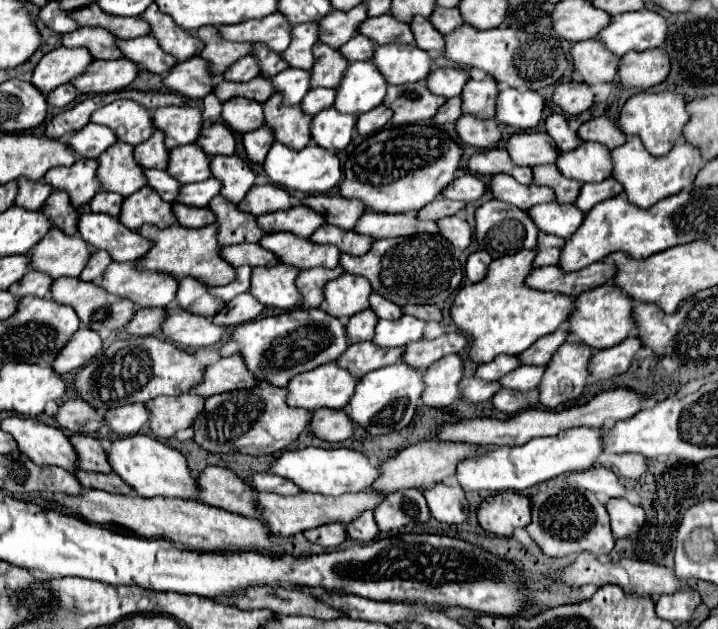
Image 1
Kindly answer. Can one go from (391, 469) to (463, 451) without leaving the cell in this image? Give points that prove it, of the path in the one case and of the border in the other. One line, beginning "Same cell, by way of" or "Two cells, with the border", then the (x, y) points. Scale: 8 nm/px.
Same cell, by way of (427, 454)

